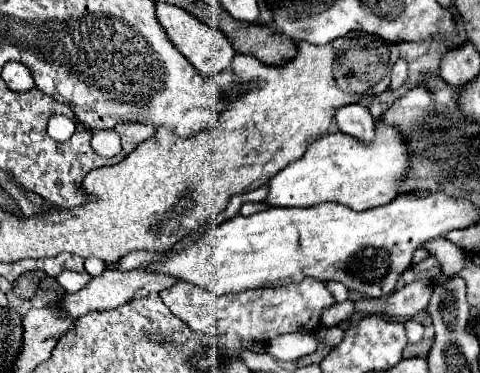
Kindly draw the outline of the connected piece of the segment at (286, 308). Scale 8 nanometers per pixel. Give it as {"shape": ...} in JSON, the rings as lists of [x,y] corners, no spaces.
{"shape":[[[180,280],[172,284],[170,290],[162,290],[160,298],[176,318],[188,324],[190,330],[202,332],[206,336],[238,334],[242,342],[270,342],[272,338],[286,332],[316,332],[322,326],[322,310],[336,304],[332,292],[322,282],[308,280],[282,288],[252,288],[224,296],[216,296],[204,288]]]}

